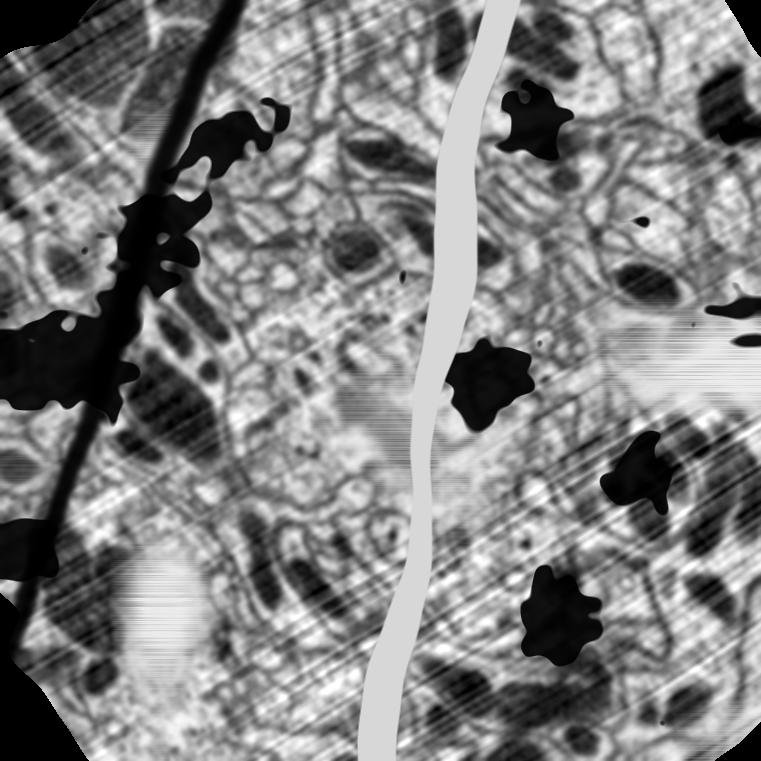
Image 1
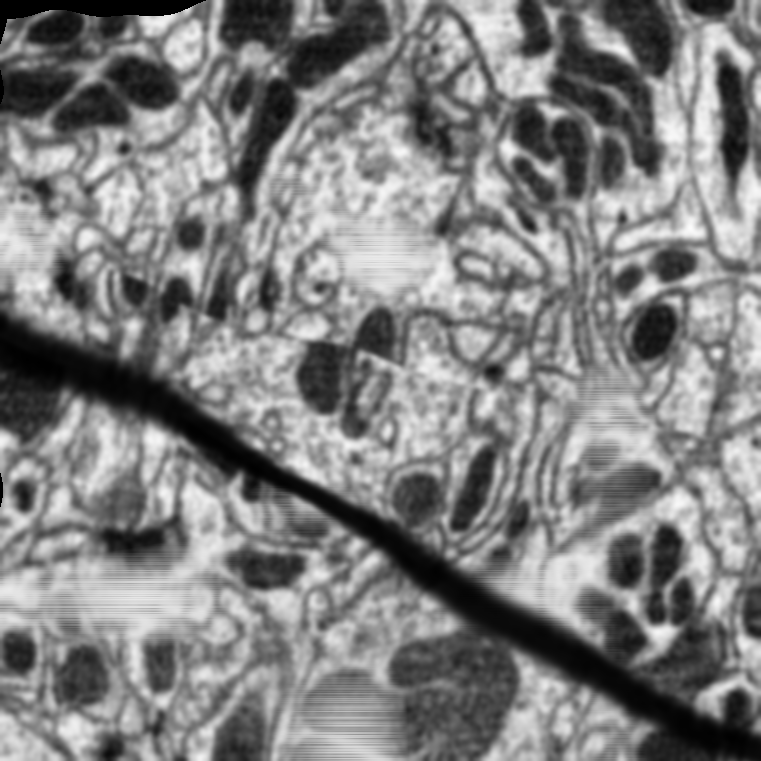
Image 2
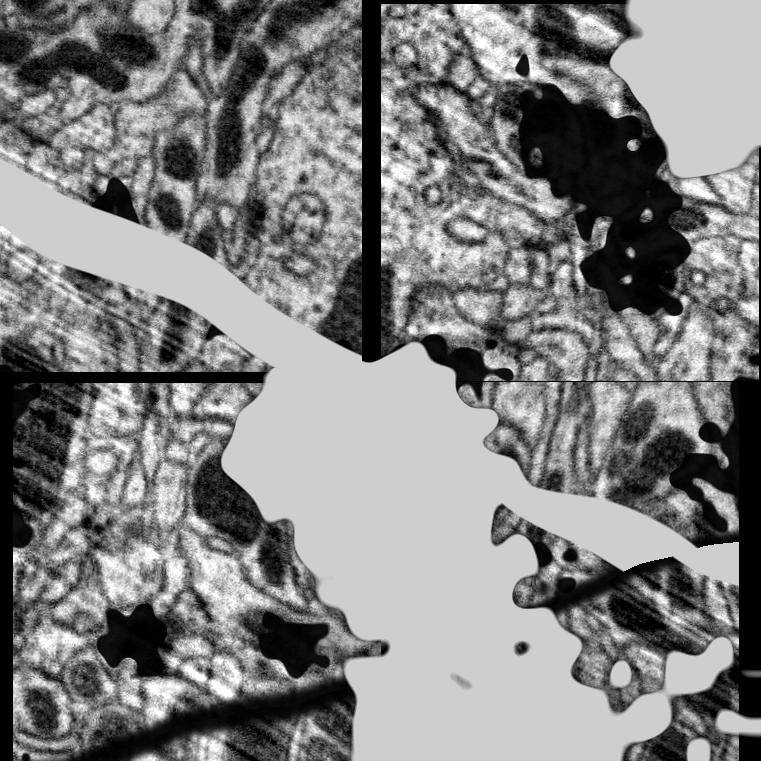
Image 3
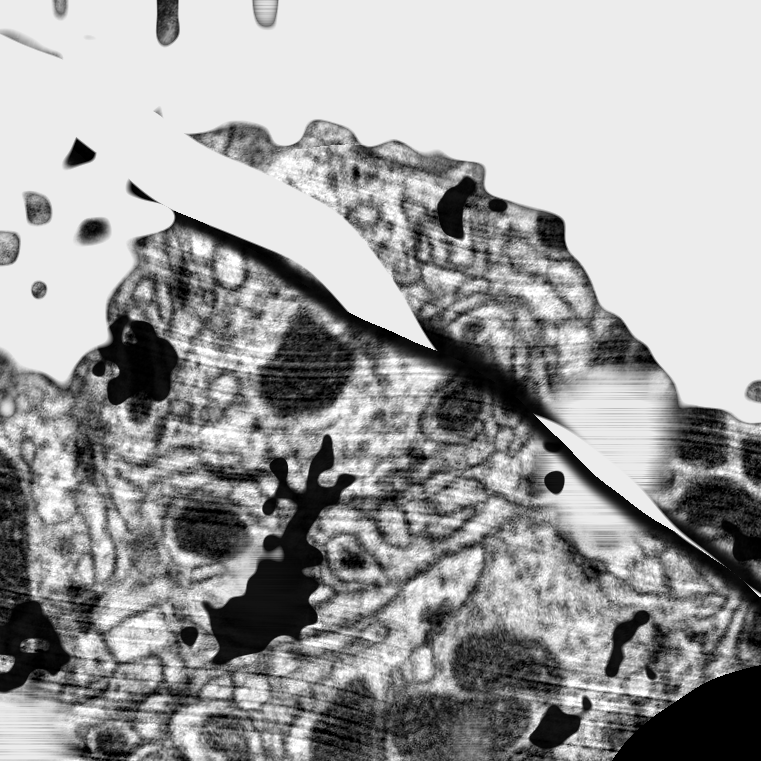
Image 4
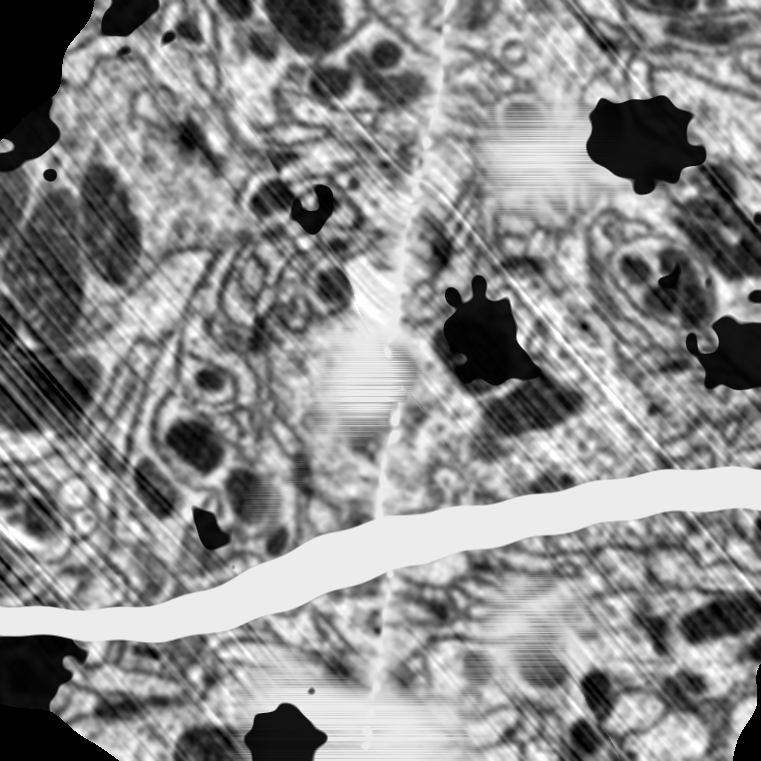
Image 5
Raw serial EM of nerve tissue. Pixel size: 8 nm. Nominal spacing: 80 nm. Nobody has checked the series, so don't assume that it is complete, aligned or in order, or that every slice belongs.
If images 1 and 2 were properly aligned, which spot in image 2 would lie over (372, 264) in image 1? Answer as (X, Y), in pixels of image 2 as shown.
(421, 481)

